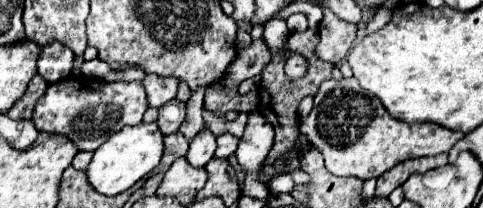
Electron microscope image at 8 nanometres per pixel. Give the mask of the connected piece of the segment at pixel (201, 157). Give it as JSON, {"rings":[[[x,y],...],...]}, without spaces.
{"rings":[[[204,128],[200,134],[196,134],[196,138],[190,142],[190,150],[186,154],[188,162],[194,166],[206,166],[208,160],[214,156],[216,150],[216,136]]]}

